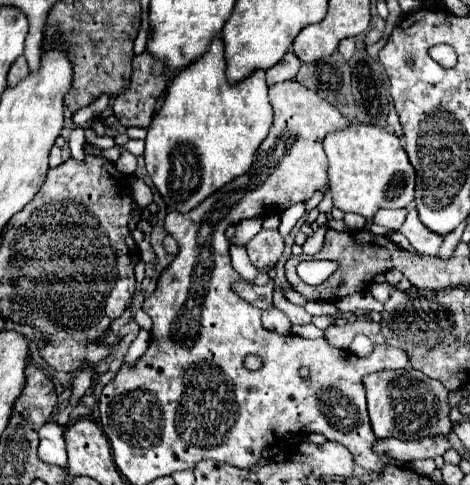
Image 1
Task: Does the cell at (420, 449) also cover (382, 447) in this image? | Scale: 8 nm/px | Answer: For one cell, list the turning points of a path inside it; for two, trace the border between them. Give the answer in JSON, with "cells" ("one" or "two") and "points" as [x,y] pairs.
{"cells":"one","points":[[401,451]]}

